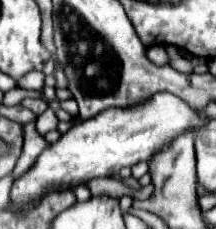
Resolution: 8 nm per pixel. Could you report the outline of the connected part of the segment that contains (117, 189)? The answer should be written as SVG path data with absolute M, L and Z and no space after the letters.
M95 178L95 180L89 180L85 182L89 188L91 188L91 194L93 196L99 196L99 194L107 194L107 196L123 196L123 194L135 194L133 190L129 190L125 184L117 182L115 178Z

